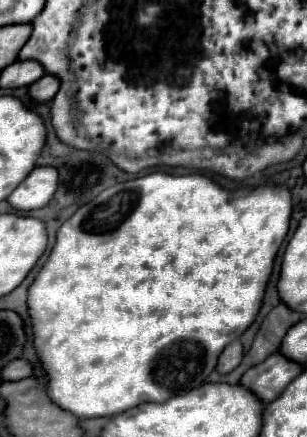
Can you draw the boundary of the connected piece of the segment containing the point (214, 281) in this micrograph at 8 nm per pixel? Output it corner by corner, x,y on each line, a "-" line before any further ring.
163,173
145,175
133,181
117,183
105,189
97,199
79,207
71,219
67,219
57,231
57,243
47,259
47,263
37,273
35,281
29,287
27,311
33,323
33,347
47,375
47,393
49,399
59,405
63,411
69,411
75,417
111,417
123,413
141,403
163,403
175,395
185,395
187,391
199,387
205,377
215,369
219,353
253,323
265,285
273,271
273,261
277,249
281,247
291,217
291,195
285,185
263,185
257,189
237,189
227,191
215,181
203,175
185,175
169,177

